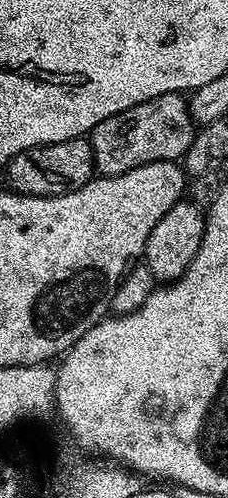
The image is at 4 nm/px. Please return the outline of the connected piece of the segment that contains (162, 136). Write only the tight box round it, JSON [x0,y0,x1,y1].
[89,93,197,176]

